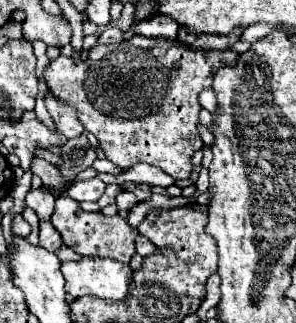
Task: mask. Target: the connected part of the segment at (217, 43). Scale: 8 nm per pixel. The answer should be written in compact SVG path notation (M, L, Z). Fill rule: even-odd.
M180 30L178 32L178 38L180 44L188 44L190 48L208 48L208 50L224 50L228 44L234 44L238 42L238 36L242 32L236 30L236 32L230 32L230 34L192 34L192 32L184 32Z

